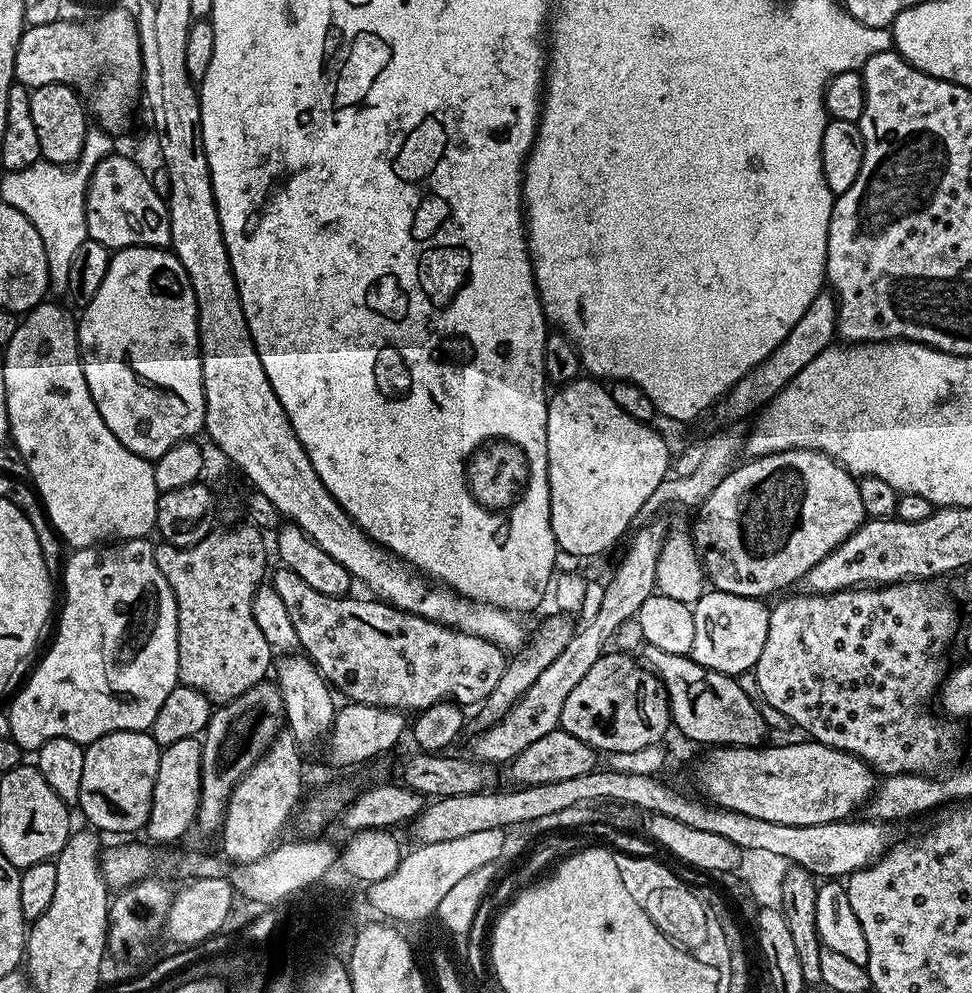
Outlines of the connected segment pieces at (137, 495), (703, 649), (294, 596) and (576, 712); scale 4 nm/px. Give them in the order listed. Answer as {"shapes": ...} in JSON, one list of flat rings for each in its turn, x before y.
{"shapes":[[[41,302,21,319,14,338,3,349,10,440,26,460,34,491,56,533,69,549,95,548,105,542,143,540,156,527,160,491,154,482,153,461,134,454,102,422,86,386,77,321,60,304]],[[708,590,699,601,691,605,691,609,694,614,694,646,690,655,694,662,698,662,698,666,706,666,715,672,735,677,755,669,758,658,762,654,762,646,766,646,766,630,770,626,768,617,770,608,763,599]],[[283,566,277,569,272,580,270,576,270,587,278,590,278,598,286,602,286,614,290,614,300,648,331,687,340,696,348,696,344,698,349,701,397,710,423,710,446,699,461,706,479,706,496,689,502,674,508,669,509,657,504,649,494,646,494,642,486,642,486,638,435,624,395,608,392,604,385,604,379,598,352,600,318,594,318,590,310,590,310,586,306,586,306,582,302,582,294,570]],[[605,651,583,676,582,682,574,686,570,698,566,698,566,706,562,706,560,728,604,754,660,744,668,728,670,732,673,727,672,707,668,705,664,683,637,657,636,661,624,652,612,651]]]}

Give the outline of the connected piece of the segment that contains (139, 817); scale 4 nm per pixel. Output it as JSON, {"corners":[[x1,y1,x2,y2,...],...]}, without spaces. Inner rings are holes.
{"corners":[[148,730,111,732,85,747,78,808,84,811,93,829,101,833,136,832,147,825,161,751,161,745,154,742]]}

